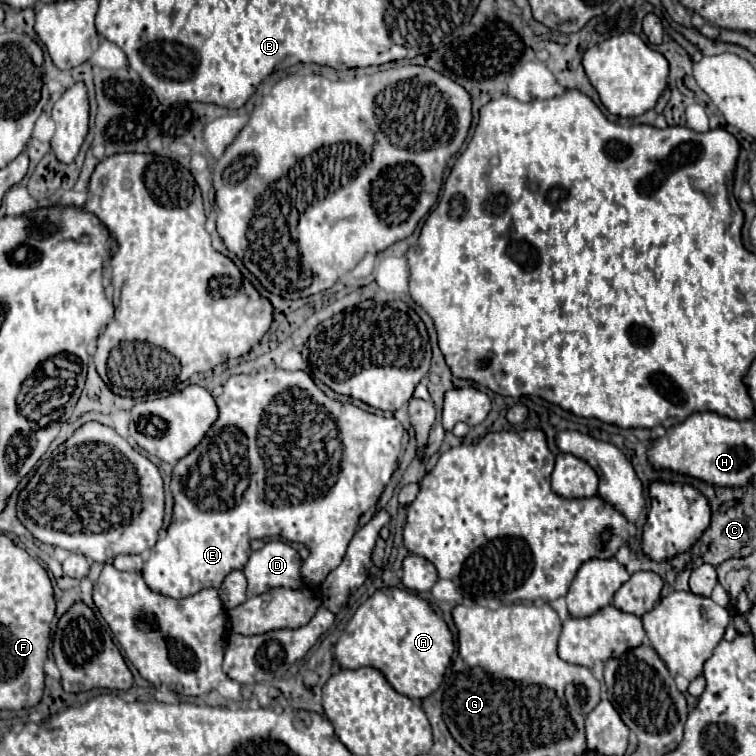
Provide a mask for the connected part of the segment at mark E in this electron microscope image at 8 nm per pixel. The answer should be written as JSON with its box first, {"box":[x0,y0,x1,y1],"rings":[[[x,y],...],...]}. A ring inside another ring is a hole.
{"box":[141,368,403,598],"rings":[[[275,368],[275,370],[261,370],[255,374],[229,376],[229,380],[223,384],[223,392],[215,398],[215,402],[219,408],[219,416],[213,422],[213,428],[209,428],[209,432],[205,434],[205,440],[201,440],[201,444],[197,444],[197,448],[193,448],[193,452],[189,452],[189,456],[183,456],[173,466],[171,486],[169,486],[173,500],[175,500],[173,520],[167,528],[167,534],[157,540],[157,544],[149,550],[149,558],[143,564],[141,574],[147,582],[147,586],[151,590],[155,590],[163,596],[171,596],[171,598],[185,598],[185,596],[197,594],[199,590],[205,590],[205,588],[219,588],[223,578],[229,572],[241,570],[247,564],[249,554],[251,554],[251,548],[249,548],[251,540],[269,538],[269,536],[283,536],[291,542],[303,542],[311,550],[311,556],[303,562],[301,576],[303,576],[305,584],[319,586],[325,580],[325,576],[341,564],[341,560],[345,556],[345,548],[357,530],[359,516],[377,504],[383,488],[389,484],[393,472],[397,470],[397,458],[401,452],[401,438],[403,438],[401,422],[391,414],[385,414],[385,416],[371,414],[371,412],[365,412],[365,410],[353,406],[351,402],[339,402],[339,400],[329,398],[323,390],[317,388],[313,378],[305,370],[287,372],[287,370]]]}

